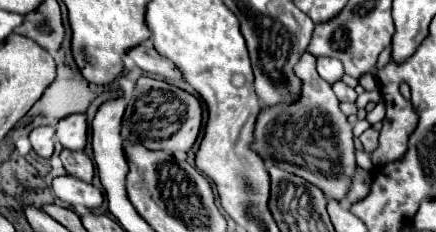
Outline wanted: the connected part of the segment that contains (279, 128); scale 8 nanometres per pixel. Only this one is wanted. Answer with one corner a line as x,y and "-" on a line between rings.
305,52
295,66
295,74
303,80
303,100
299,100
299,104
269,108
259,114
255,126
255,152
281,170
315,184
327,198
343,202
343,192
347,192
351,172
355,170
353,126
339,110
339,100
335,98
331,84
317,74
315,62
317,58
311,52

